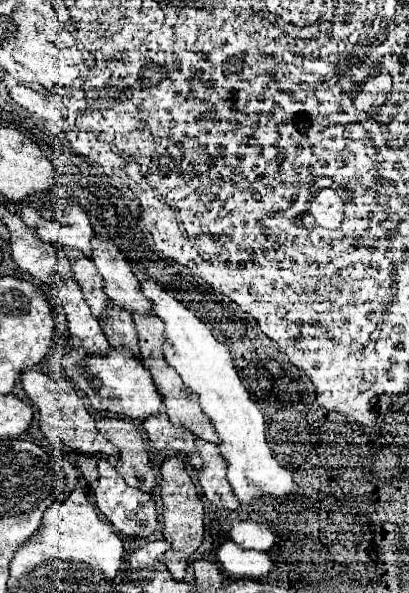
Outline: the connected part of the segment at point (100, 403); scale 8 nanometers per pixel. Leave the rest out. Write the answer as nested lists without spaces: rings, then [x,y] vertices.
[[[71,348],[63,358],[63,366],[65,366],[69,380],[73,380],[73,384],[85,392],[85,396],[89,398],[89,402],[95,410],[115,412],[115,414],[121,414],[121,416],[133,418],[133,420],[145,420],[149,414],[147,404],[151,404],[153,410],[157,406],[157,414],[159,414],[161,406],[165,406],[163,396],[155,390],[151,372],[147,368],[143,368],[141,364],[137,364],[129,350],[111,348],[107,352],[107,356],[103,358],[103,356],[91,356],[85,350]]]

